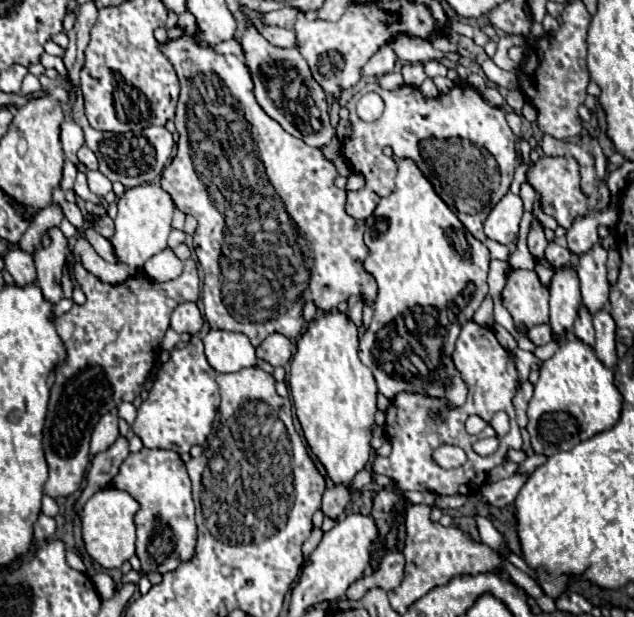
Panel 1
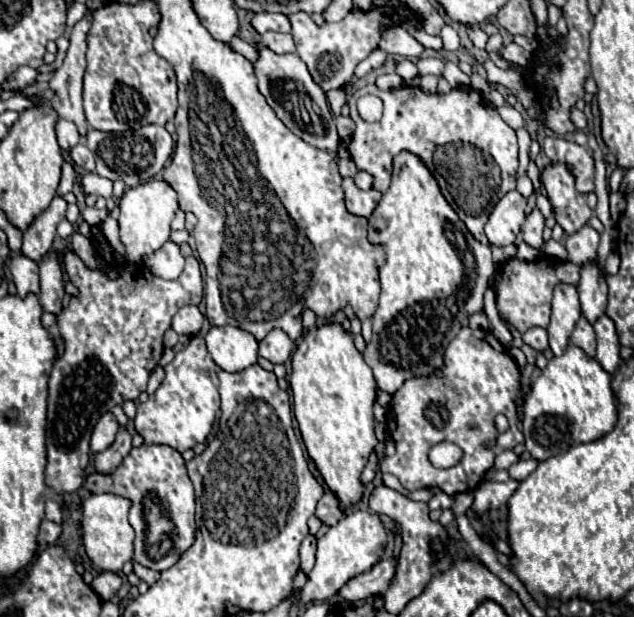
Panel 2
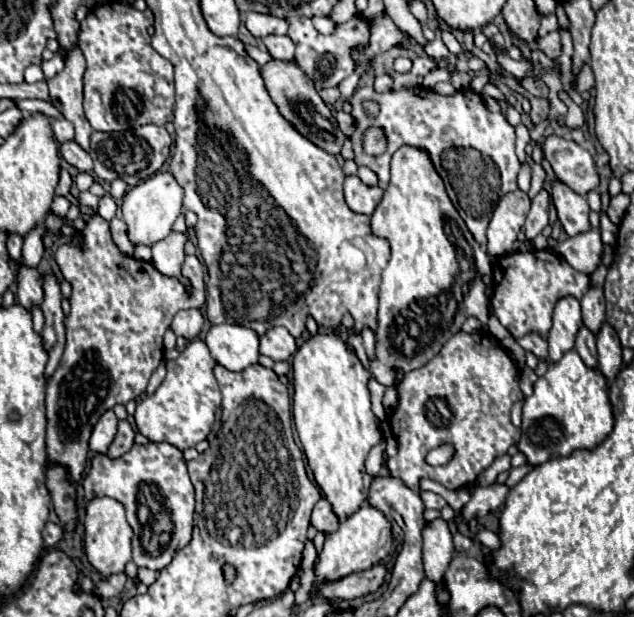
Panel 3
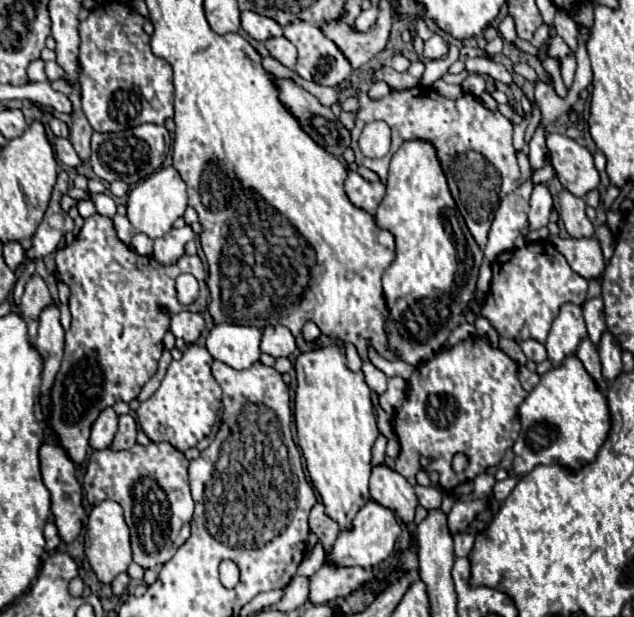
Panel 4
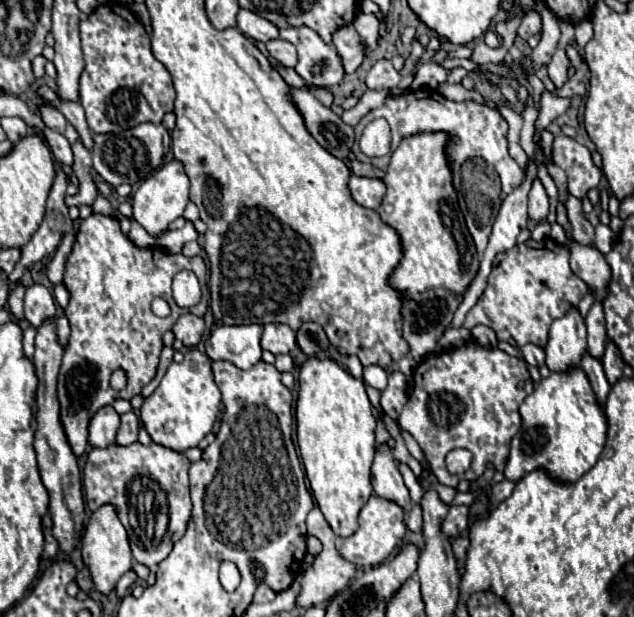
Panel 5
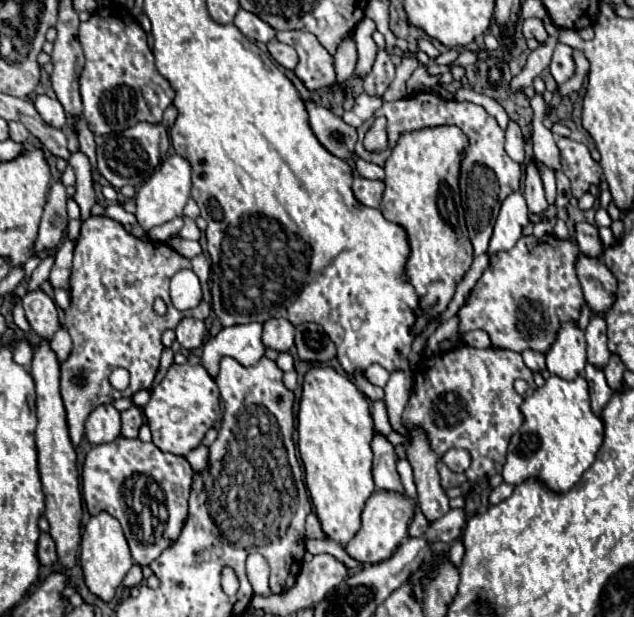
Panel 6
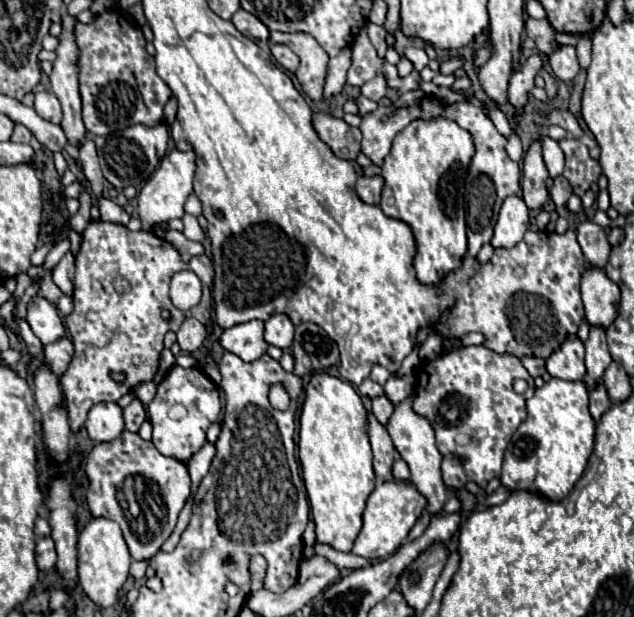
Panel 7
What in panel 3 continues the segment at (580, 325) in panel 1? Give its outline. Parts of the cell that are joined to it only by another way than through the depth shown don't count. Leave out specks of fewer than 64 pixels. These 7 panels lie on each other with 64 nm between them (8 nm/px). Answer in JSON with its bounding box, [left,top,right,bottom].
[576,328,598,368]

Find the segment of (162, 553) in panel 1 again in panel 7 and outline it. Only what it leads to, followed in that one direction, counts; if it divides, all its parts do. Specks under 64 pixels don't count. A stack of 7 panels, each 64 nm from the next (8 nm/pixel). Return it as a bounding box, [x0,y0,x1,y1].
[86,430,190,560]

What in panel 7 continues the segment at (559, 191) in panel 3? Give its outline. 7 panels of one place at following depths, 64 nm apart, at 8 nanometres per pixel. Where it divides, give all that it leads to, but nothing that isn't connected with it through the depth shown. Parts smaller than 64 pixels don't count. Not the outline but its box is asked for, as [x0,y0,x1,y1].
[576,222,610,268]

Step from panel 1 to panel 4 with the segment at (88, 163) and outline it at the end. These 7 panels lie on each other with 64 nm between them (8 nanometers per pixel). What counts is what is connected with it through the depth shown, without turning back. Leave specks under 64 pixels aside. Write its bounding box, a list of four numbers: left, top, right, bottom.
[52,136,82,168]

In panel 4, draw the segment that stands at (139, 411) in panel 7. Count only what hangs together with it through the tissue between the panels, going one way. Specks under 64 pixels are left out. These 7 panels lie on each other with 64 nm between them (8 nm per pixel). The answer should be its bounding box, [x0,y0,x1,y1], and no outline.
[112,414,136,450]

